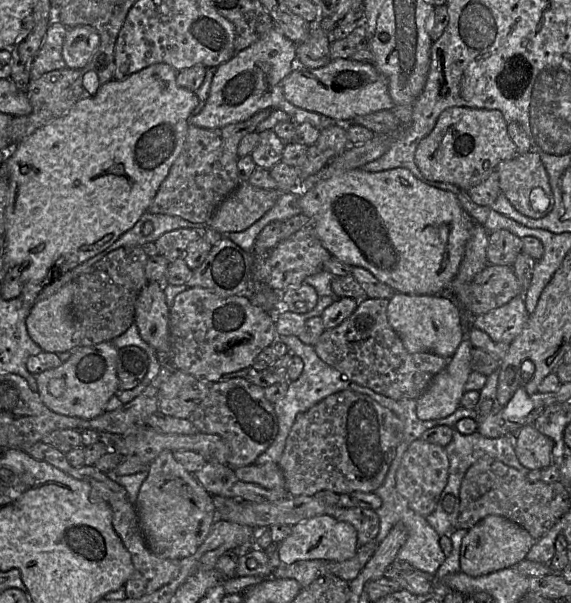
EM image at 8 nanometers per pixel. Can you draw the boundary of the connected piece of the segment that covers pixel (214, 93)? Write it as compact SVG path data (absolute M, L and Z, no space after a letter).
M273 27L249 47L237 52L230 60L217 67L205 106L199 114L190 117L189 125L205 129L222 128L229 124L245 121L264 109L282 110L296 125L308 122L320 130L336 123L344 125L343 122L337 122L324 115L296 107L285 99L281 83L297 66L296 48L296 43L287 38L279 28Z

